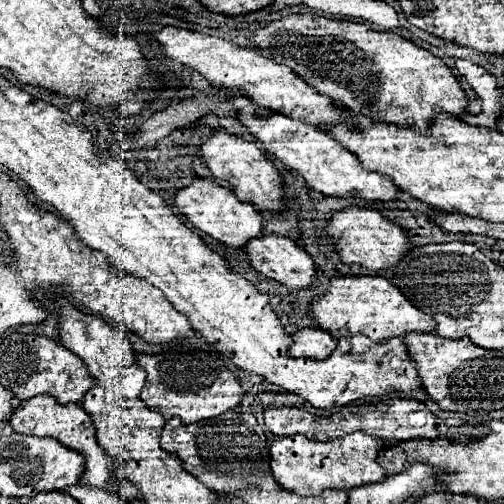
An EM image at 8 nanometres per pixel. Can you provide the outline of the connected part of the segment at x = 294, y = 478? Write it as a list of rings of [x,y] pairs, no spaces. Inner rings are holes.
[[[354,432],[350,436],[320,442],[310,440],[302,434],[274,440],[270,446],[270,468],[278,484],[298,496],[318,496],[326,488],[352,490],[364,484],[382,482],[386,470],[378,464],[378,456],[384,452],[384,442],[364,432]]]

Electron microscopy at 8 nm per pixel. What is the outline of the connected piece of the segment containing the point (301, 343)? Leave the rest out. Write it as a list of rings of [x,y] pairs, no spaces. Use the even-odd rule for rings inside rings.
[[[302,328],[292,334],[292,340],[294,344],[290,346],[290,356],[294,358],[302,356],[302,358],[314,358],[314,360],[328,358],[338,344],[338,340],[322,328]]]

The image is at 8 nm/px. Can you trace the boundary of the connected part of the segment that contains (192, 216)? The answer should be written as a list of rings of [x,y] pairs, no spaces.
[[[196,178],[194,184],[180,188],[174,194],[174,206],[178,212],[198,230],[220,240],[230,248],[242,248],[250,238],[262,236],[262,216],[250,202],[242,202],[230,188],[224,188],[208,178]]]

